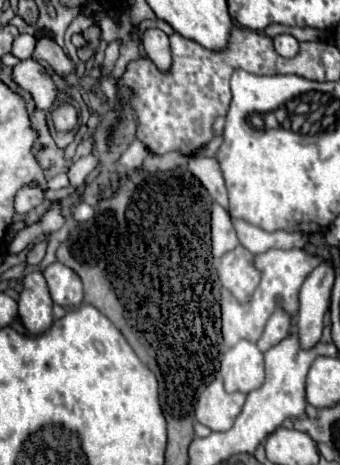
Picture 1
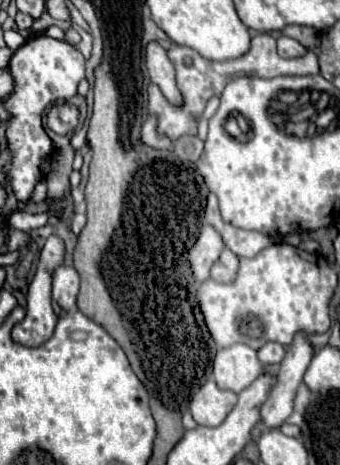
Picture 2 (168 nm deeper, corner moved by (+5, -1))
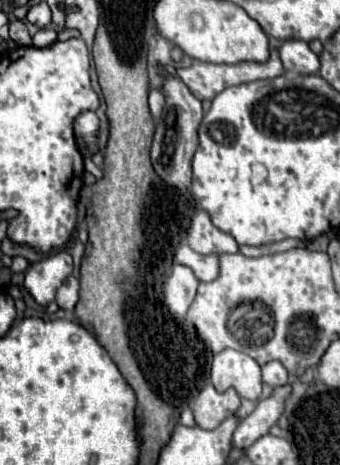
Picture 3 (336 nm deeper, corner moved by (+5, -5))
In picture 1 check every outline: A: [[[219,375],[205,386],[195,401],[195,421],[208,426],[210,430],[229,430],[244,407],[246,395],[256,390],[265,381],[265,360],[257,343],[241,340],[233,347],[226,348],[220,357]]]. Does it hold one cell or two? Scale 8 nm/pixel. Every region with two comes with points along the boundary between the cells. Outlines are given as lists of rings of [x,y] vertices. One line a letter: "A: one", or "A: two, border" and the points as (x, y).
A: two, border (218, 375), (223, 387), (227, 391), (241, 391), (246, 394)

